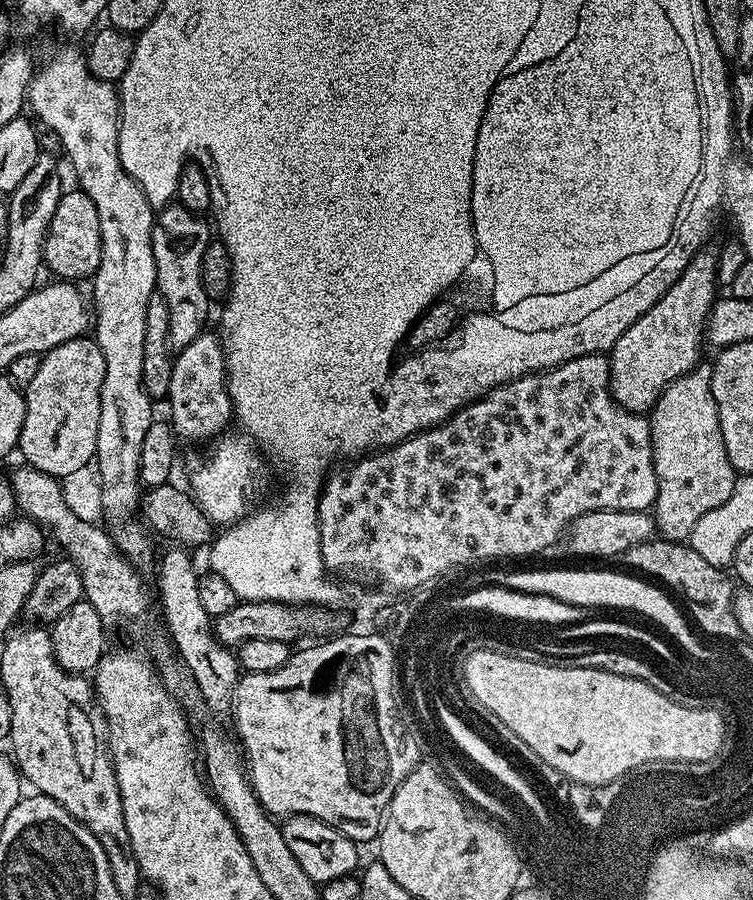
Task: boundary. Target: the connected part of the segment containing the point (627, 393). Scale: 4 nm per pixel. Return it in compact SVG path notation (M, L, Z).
M705 246L690 258L686 270L614 342L608 356L610 366L610 382L613 400L631 412L647 413L656 405L656 399L674 382L701 363L700 343L706 340L706 325L713 304L718 299L716 271L718 270L719 251L712 246Z

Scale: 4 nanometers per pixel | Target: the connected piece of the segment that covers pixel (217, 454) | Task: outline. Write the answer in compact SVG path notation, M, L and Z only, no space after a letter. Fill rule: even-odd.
M243 434L221 435L212 446L212 453L192 472L190 495L213 525L232 526L253 511L256 496L262 495L268 484L269 465L255 443Z

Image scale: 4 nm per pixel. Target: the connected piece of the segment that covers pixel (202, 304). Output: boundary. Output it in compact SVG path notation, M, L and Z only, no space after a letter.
M179 202L165 204L155 213L152 226L152 249L156 267L156 291L166 298L170 310L168 346L179 350L190 346L198 334L205 331L210 301L202 290L202 254L210 239L210 224L203 215L183 208Z

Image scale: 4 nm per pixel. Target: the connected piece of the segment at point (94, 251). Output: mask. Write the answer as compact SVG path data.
M79 190L65 191L58 202L58 210L54 210L54 218L48 227L44 239L43 267L53 272L53 277L64 282L81 282L95 277L98 266L102 262L102 226L98 222L98 210L94 210L94 202L88 195Z

